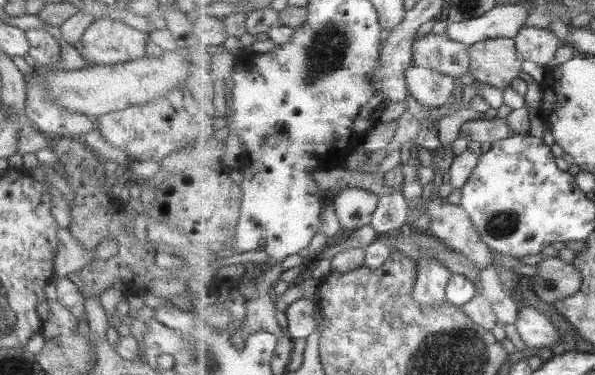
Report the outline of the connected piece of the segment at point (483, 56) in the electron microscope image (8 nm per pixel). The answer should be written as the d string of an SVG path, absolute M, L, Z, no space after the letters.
M511 38L486 39L470 46L470 77L480 82L507 89L521 75L524 59Z

